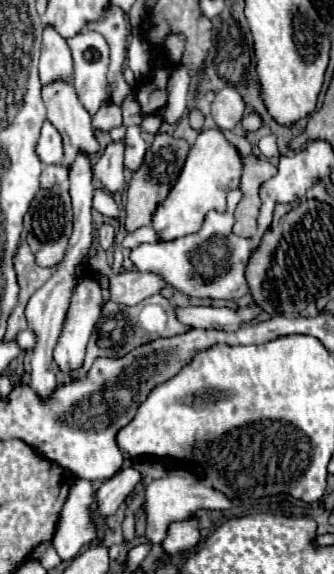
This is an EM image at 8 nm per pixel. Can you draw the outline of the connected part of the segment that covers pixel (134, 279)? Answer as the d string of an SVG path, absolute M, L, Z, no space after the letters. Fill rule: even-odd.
M124 271L110 279L110 299L120 305L138 305L140 301L160 293L164 281L154 273Z

